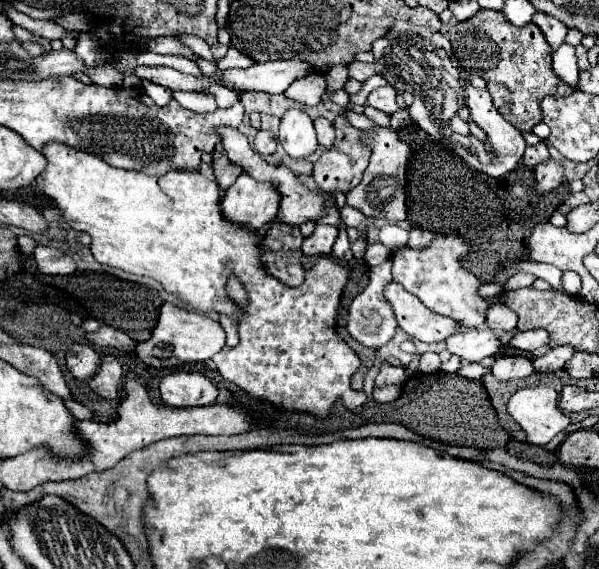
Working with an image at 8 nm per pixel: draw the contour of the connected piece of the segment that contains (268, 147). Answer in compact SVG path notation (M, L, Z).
M259 131L255 137L255 151L261 155L273 155L277 149L277 139L271 131Z

